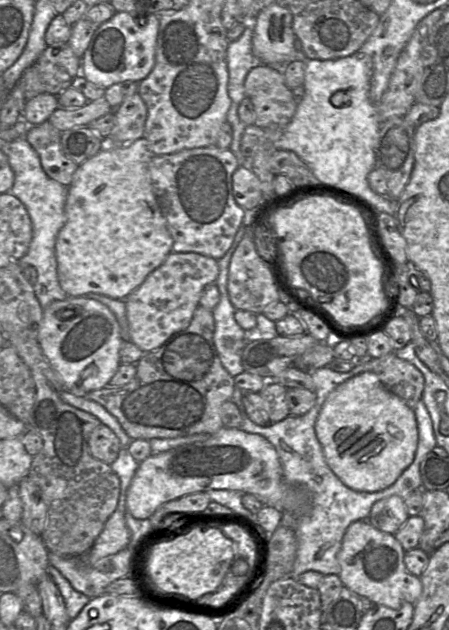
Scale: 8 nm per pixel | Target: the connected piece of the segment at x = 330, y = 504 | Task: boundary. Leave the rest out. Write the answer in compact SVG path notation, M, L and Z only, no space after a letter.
M372 359L371 361L364 363L362 365L356 365L351 371L347 373L338 373L332 369L326 367L321 367L318 369L310 369L308 372L315 384L315 394L316 403L310 411L301 416L289 415L282 421L278 423L271 423L269 426L261 427L252 422L244 408L242 403L242 397L244 391L240 390L239 387L234 388L232 401L238 407L240 414L242 416L242 425L240 430L248 433L258 434L266 438L276 449L283 470L284 482L289 486L289 491L291 493L291 488L299 488L307 493L308 510L301 511L294 509L293 511L283 511L280 526L286 526L294 530L297 539L297 556L294 562L293 570L291 576L297 578L300 574L306 571L317 571L323 575L340 573L340 564L337 559L337 554L341 548L342 539L345 534L346 529L349 525L358 520L368 520L372 505L383 498L390 496L399 496L405 499L412 492L422 489L422 481L420 477L420 460L412 461L412 463L402 472L398 479L389 487L378 492L357 492L347 486L345 486L341 480L333 473L326 463L324 453L319 440L317 439L315 433L315 423L318 414L325 402L327 396L332 392L339 384L345 382L346 380L360 374L363 372L373 372L374 367L379 364L378 359Z

